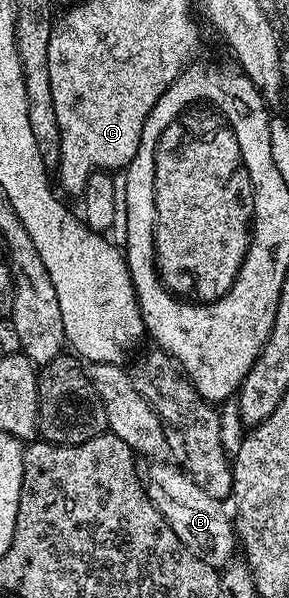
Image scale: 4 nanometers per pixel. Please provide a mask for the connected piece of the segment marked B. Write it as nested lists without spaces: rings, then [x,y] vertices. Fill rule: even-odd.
[[[151,461],[147,468],[142,468],[143,488],[149,501],[153,501],[155,508],[165,517],[169,529],[173,529],[179,540],[201,557],[201,561],[216,569],[228,566],[233,559],[231,554],[237,551],[237,532],[232,516],[229,511],[227,516],[223,508],[226,506],[220,500],[209,497],[209,493],[205,493],[205,489],[201,489],[201,485],[197,485],[182,466],[174,467],[163,462],[167,461]]]

